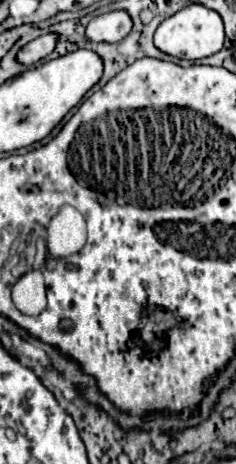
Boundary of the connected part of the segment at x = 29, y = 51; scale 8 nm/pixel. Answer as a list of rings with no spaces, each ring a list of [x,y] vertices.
[[[54,33],[40,35],[38,39],[30,41],[28,45],[24,45],[24,47],[16,53],[16,61],[22,63],[22,65],[34,65],[34,63],[42,61],[44,57],[48,57],[48,55],[54,51],[56,41],[58,41],[58,37],[56,37]]]

